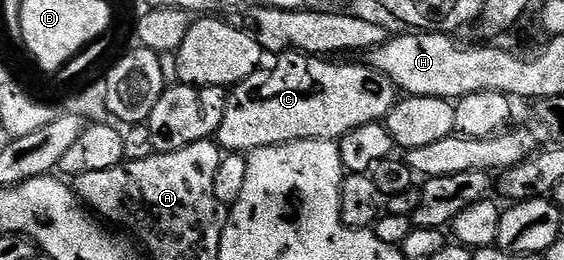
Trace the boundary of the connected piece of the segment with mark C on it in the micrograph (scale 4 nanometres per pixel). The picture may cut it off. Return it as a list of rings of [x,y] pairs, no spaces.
[[[296,54],[291,57],[293,60],[284,60],[288,58],[280,58],[273,68],[269,66],[261,67],[259,72],[250,74],[250,78],[246,78],[241,84],[235,85],[231,89],[228,105],[226,106],[226,114],[222,114],[222,126],[218,126],[215,134],[215,141],[220,145],[221,149],[228,154],[247,154],[265,148],[266,146],[274,146],[275,144],[285,144],[286,142],[294,142],[295,140],[335,140],[339,141],[350,130],[354,130],[358,126],[366,126],[383,121],[387,117],[388,111],[396,105],[398,99],[398,89],[392,83],[390,78],[386,78],[386,74],[382,74],[378,70],[374,70],[371,64],[361,62],[361,64],[336,64],[335,59],[313,58],[303,54]]]

